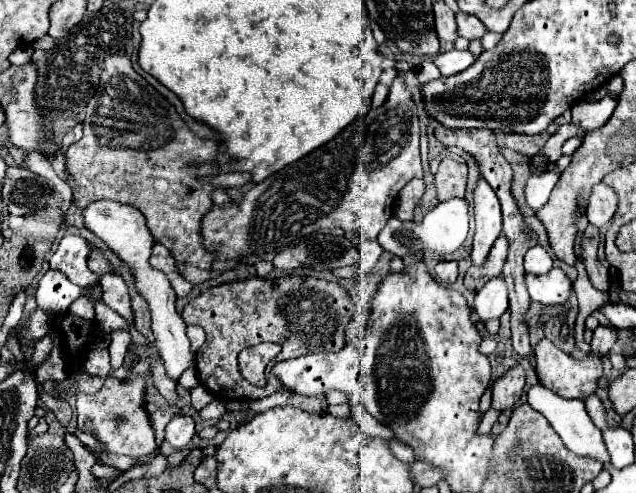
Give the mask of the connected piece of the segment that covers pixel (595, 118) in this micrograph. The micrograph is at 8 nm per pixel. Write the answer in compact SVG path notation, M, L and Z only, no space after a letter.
M605 95L597 103L579 101L571 109L573 111L573 123L577 123L579 127L583 127L585 131L597 129L597 127L601 127L601 123L605 123L611 117L615 105L617 105L617 99L613 99L611 95Z

